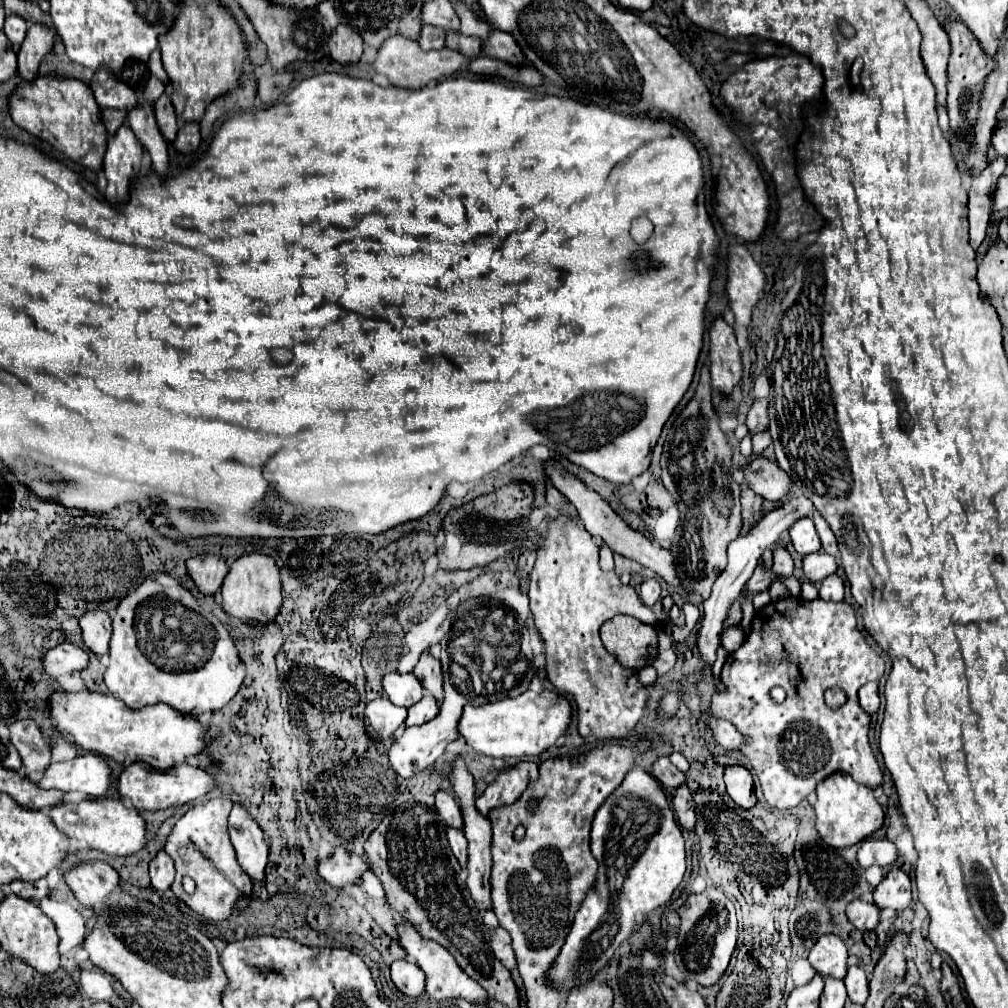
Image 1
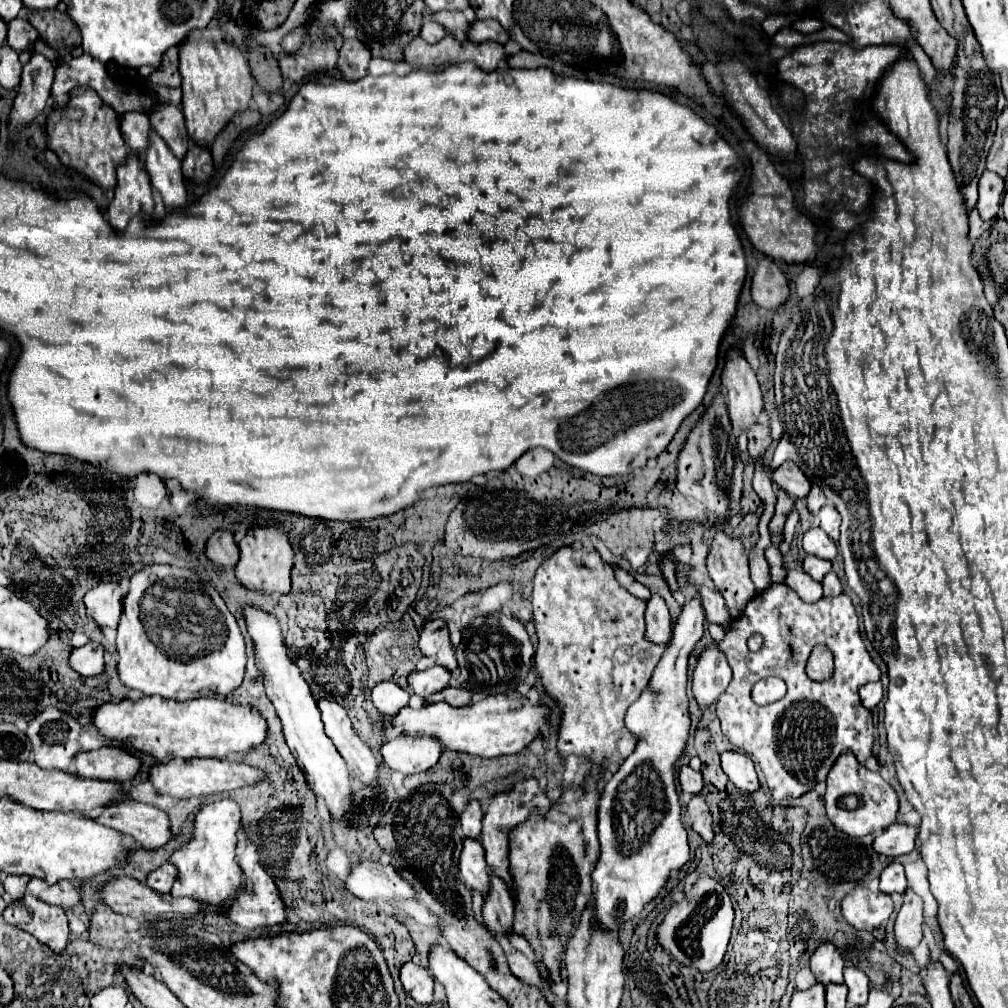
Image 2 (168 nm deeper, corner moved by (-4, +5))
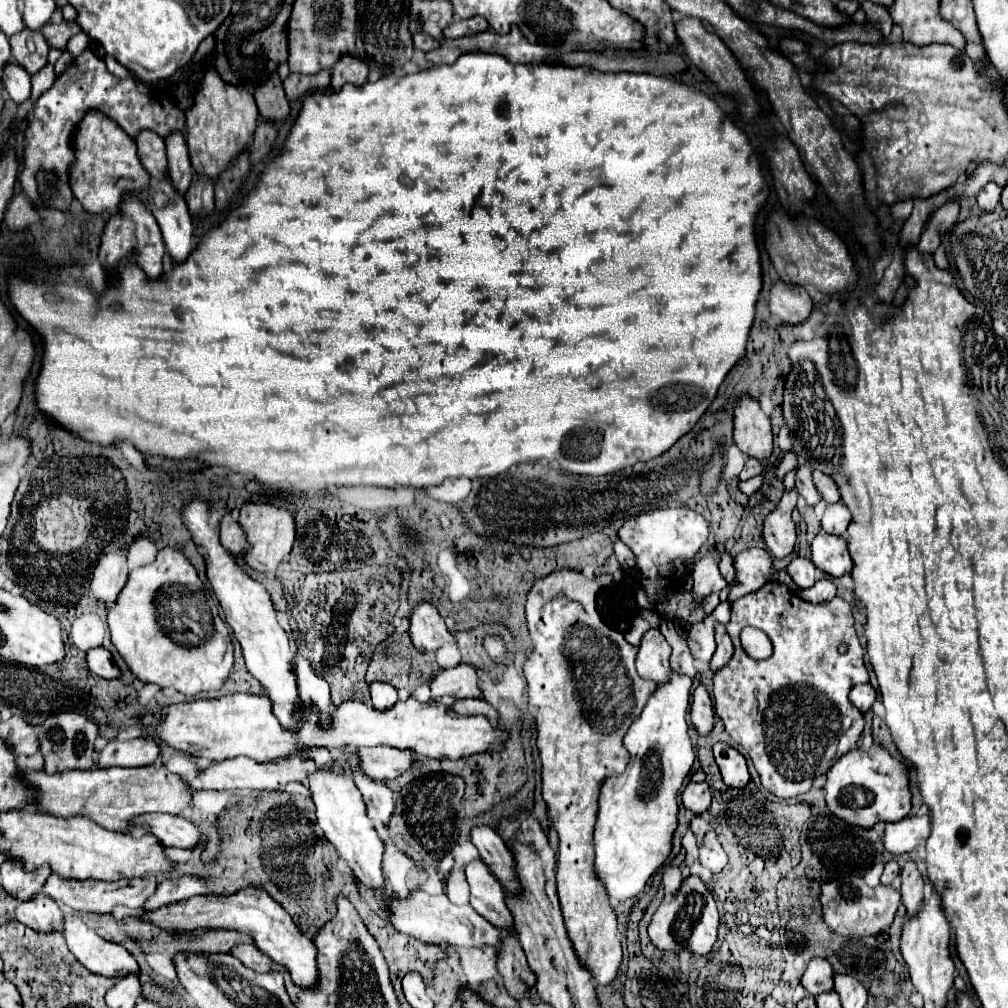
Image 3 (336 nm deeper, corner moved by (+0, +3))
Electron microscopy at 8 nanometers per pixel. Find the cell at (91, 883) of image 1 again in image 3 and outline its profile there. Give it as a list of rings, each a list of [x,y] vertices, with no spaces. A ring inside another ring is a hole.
[[[247,888],[235,892],[231,896],[223,896],[213,900],[213,896],[195,896],[183,900],[179,904],[169,904],[157,908],[153,912],[143,914],[143,920],[153,922],[165,930],[179,930],[179,932],[193,932],[205,928],[227,928],[237,930],[253,936],[257,948],[273,958],[277,964],[285,966],[291,974],[291,980],[297,982],[301,988],[317,986],[317,948],[315,944],[305,938],[297,926],[293,924],[291,916],[265,892],[259,888]]]

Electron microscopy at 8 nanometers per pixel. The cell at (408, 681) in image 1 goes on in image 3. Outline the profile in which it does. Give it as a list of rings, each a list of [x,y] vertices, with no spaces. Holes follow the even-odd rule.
[[[461,664],[457,668],[443,670],[431,680],[433,698],[455,696],[455,698],[483,698],[479,688],[477,668],[469,664]]]

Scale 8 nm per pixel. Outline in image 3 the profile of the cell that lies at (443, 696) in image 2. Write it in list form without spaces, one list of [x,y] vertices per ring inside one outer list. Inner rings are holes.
[[[475,698],[459,700],[453,710],[455,710],[457,714],[465,714],[465,716],[477,716],[477,714],[481,714],[481,716],[489,718],[491,722],[497,722],[497,720],[499,720],[497,710],[495,710],[491,704],[487,704],[485,700],[475,700]]]

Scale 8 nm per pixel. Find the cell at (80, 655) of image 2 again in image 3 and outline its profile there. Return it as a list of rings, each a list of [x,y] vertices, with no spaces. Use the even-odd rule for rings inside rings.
[[[93,648],[87,652],[89,670],[101,678],[119,678],[121,670],[113,664],[113,656],[105,648]]]

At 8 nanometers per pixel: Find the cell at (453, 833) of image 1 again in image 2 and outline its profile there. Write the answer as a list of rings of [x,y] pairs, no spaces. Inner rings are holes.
[[[473,838],[463,840],[459,870],[461,870],[463,880],[471,888],[479,890],[481,894],[487,894],[487,890],[489,890],[489,868],[485,864],[485,850],[477,840],[473,840]]]

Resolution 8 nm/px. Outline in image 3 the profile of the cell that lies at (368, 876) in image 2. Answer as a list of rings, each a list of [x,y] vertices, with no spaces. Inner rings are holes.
[[[415,890],[407,900],[393,900],[391,904],[391,924],[395,930],[409,934],[425,944],[435,946],[463,946],[463,948],[483,948],[491,946],[499,950],[501,946],[501,930],[489,924],[483,916],[479,916],[471,906],[455,906],[445,894],[431,896],[425,890]]]

